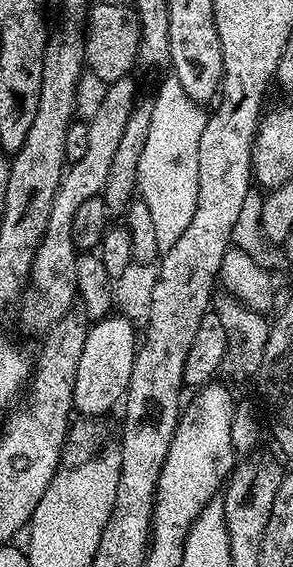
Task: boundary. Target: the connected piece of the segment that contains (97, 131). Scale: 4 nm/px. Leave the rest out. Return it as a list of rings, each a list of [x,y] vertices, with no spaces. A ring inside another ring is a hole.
[[[132,76],[112,82],[105,93],[105,98],[97,105],[93,118],[87,121],[87,151],[83,159],[72,162],[61,177],[59,191],[55,191],[55,203],[51,203],[51,216],[47,218],[47,231],[33,256],[33,266],[20,298],[21,325],[29,333],[44,335],[63,315],[74,308],[78,300],[77,258],[79,251],[71,235],[71,223],[75,223],[75,210],[87,199],[98,196],[111,175],[111,162],[115,160],[115,151],[123,140],[123,131],[127,128],[127,119],[138,96],[137,85]]]

